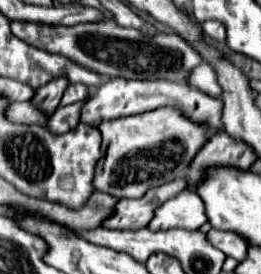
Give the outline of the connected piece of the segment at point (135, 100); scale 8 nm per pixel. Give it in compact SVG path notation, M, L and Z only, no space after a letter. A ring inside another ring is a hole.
M112 78L106 84L102 84L94 96L90 96L84 102L84 110L80 110L80 122L98 126L102 120L114 120L122 116L132 116L132 114L142 114L150 112L156 108L172 106L178 108L188 120L206 126L212 132L224 130L222 126L222 100L220 98L210 98L208 94L202 94L196 88L190 88L188 84L176 84L168 80L124 80L124 78Z

